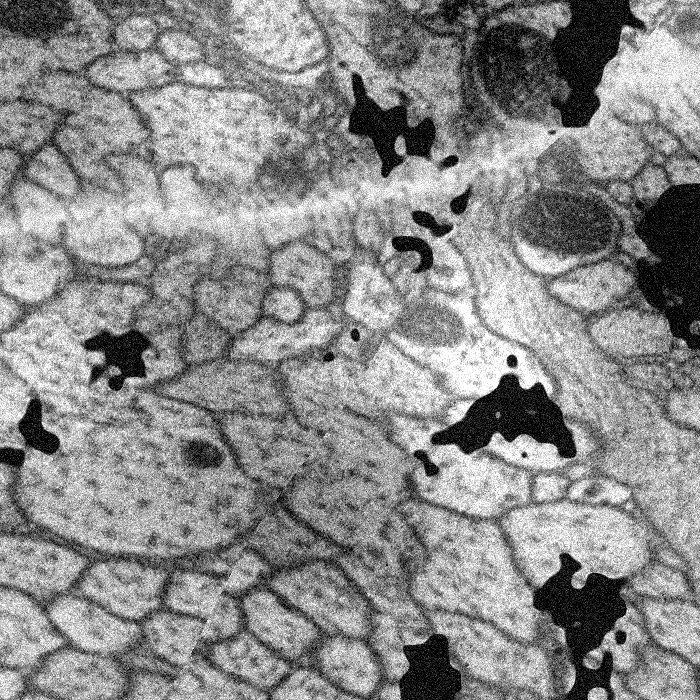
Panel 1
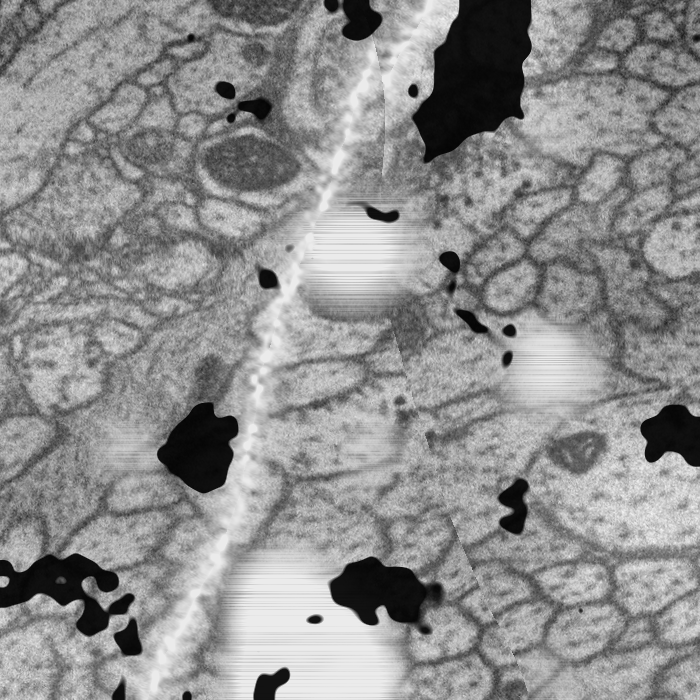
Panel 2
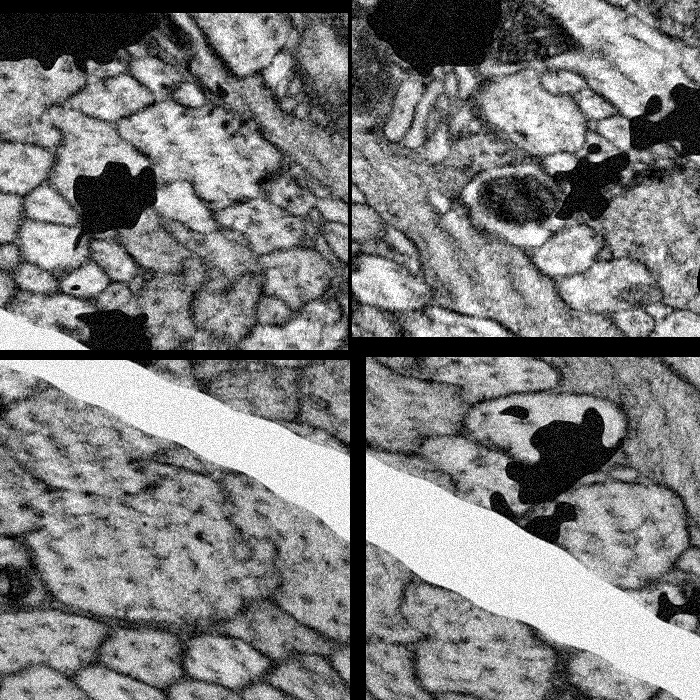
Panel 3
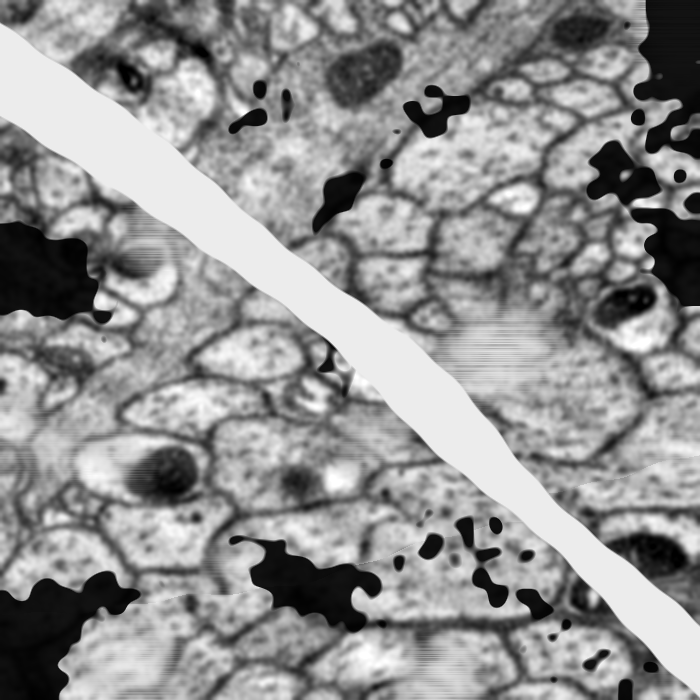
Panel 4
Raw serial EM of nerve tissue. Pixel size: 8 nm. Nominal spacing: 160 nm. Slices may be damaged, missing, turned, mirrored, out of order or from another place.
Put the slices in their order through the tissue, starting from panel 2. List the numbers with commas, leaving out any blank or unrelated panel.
2, 1, 3, 4

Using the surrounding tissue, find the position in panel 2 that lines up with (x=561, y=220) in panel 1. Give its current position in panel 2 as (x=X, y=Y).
(x=239, y=157)

